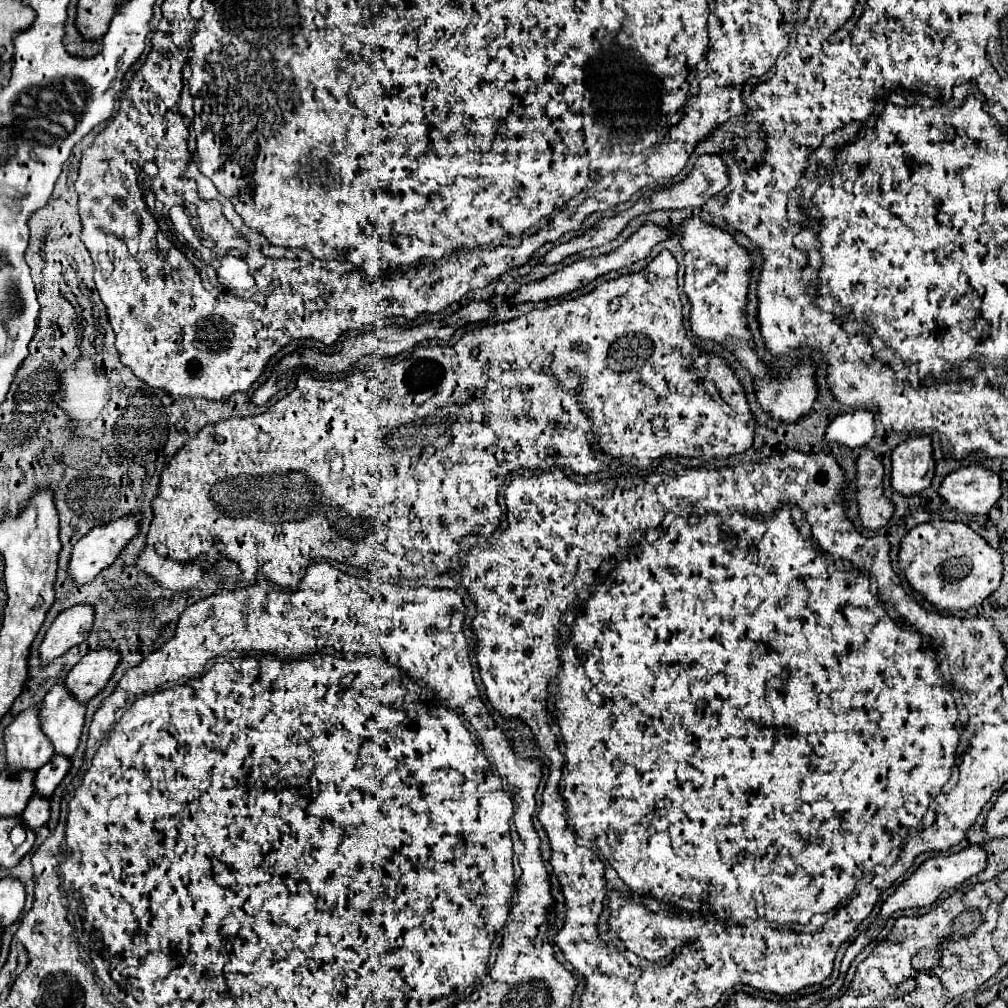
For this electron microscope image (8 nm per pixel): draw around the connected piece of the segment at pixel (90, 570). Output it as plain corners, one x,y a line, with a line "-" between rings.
139,513
121,517
121,519
111,521
107,525
93,527
87,535
83,535
73,545
71,561
69,561
69,567
67,567
67,577
77,585
85,585
85,583
93,581
95,575
99,575
99,571
103,571
105,567
109,567
115,561
115,555
121,551
121,547
127,545
129,539
133,539
133,535
137,533
137,523
139,523

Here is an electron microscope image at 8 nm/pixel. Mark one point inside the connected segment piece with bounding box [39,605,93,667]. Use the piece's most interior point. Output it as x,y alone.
71,627

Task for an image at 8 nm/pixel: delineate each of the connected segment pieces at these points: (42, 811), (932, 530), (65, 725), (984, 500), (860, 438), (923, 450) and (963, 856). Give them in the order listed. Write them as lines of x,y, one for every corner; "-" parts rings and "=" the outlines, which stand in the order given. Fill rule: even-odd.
33,795
21,815
21,823
31,831
37,831
47,819
49,819
49,799
39,799
39,795
=
929,521
913,527
899,545
899,567
913,591
939,609
981,605
1001,583
1001,555
965,523
=
55,685
39,703
39,723
53,745
55,755
71,757
85,723
85,703
71,699
63,685
=
963,467
949,473
941,487
939,497
951,509
967,515
985,515
1001,495
1001,479
985,467
=
853,411
837,415
829,427
825,429
827,443
839,443
849,449
863,447
873,439
873,413
869,411
=
907,439
891,455
891,487
899,495
915,495
931,485
935,463
931,439
=
971,845
971,847
963,849
963,851
953,853
953,855
947,855
947,857
945,857
945,855
937,855
937,857
931,857
931,859
923,861
923,863
917,867
917,871
915,871
907,881
903,881
903,883
895,889
893,895
889,895
889,897
883,901
881,911
879,911
879,915
875,917
873,923
877,925
879,921
887,921
887,917
891,917
891,913
895,913
895,911
913,909
913,907
915,907
915,909
923,909
923,907
927,907
927,905
933,905
943,891
953,889
953,887
961,885
965,879
969,879
969,877
977,875
979,871
983,871
983,869
985,869
985,861
987,861
987,855
985,855
985,851
983,851
979,845

